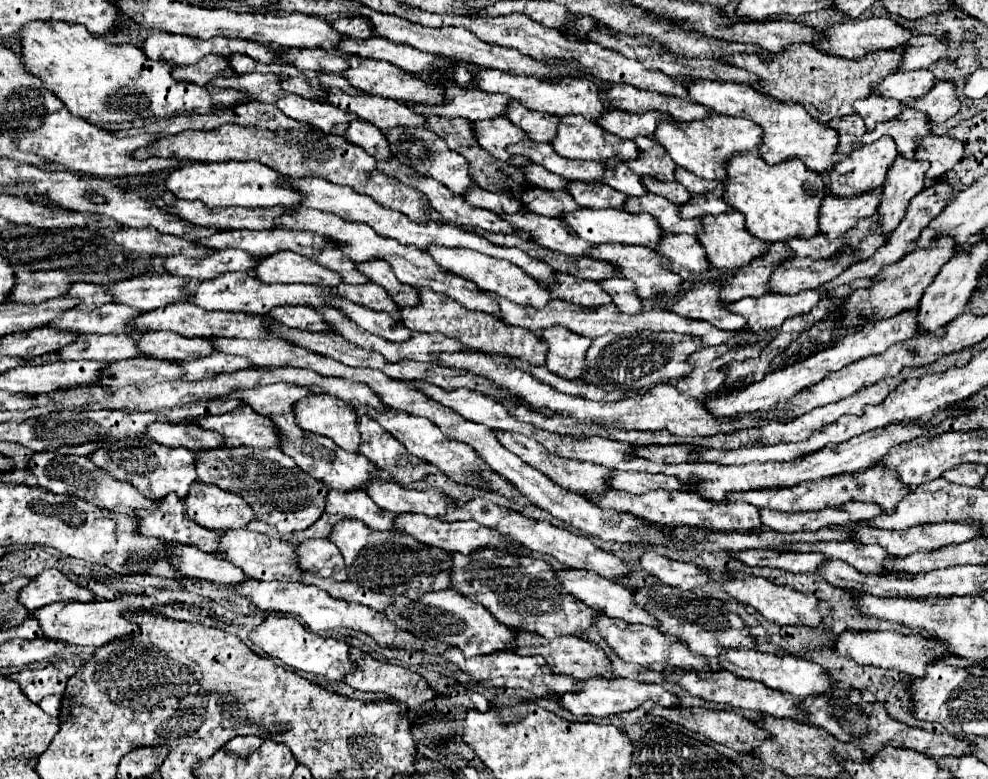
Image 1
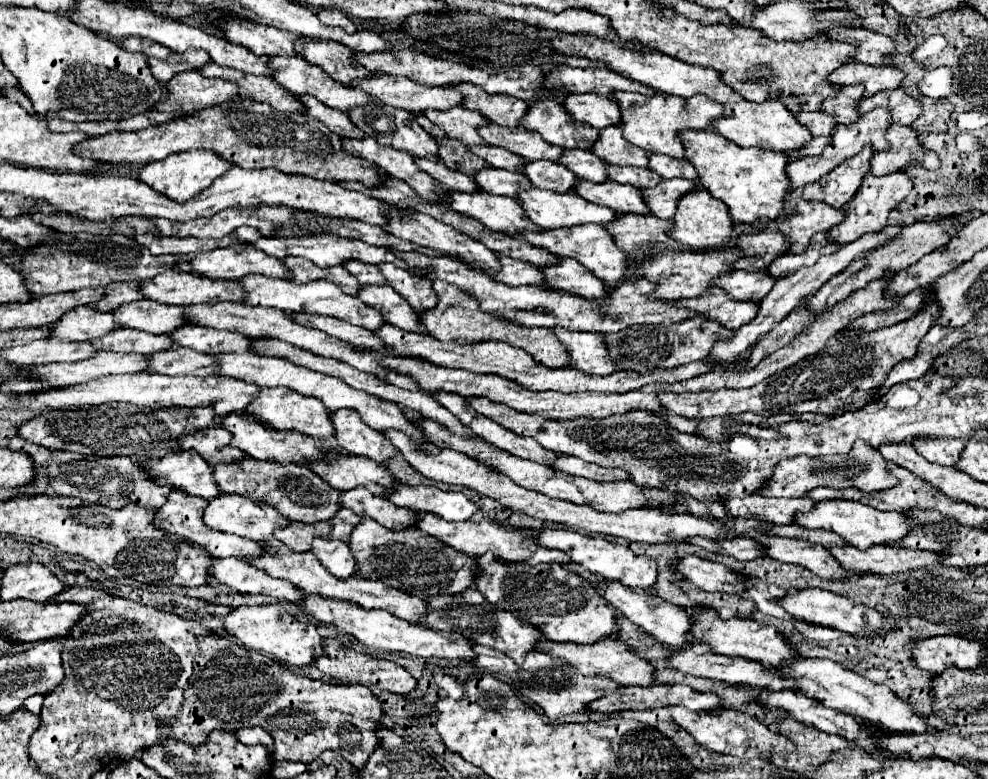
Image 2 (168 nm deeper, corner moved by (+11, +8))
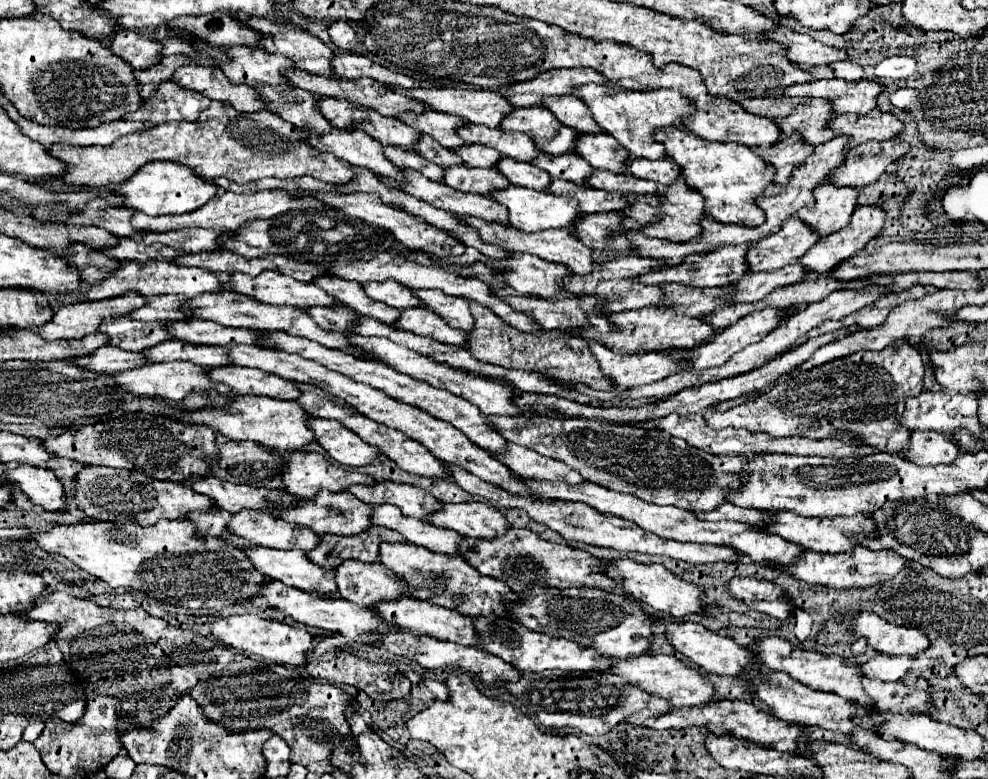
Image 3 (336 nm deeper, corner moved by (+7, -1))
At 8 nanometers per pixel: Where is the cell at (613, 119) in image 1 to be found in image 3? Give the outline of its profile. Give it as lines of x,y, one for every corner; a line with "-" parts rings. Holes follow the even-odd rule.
560,95
560,97
550,97
544,99
542,103
548,107
558,121
562,121
568,127
574,127
576,131
582,133
602,133
598,123
594,123
594,117
590,115
590,107
582,103
582,99
574,95

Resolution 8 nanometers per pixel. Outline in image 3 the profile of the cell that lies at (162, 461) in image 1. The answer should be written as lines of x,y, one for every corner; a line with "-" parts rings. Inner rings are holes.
196,475
194,479
190,479
190,487
210,499
214,499
214,505
218,509
224,509
228,513
238,513
240,509
248,507
248,509
264,509
266,501
276,501
276,503
284,503
290,505
290,501
294,499
294,495
286,493
286,491
274,491
274,489
266,489
266,487
248,487
248,485
234,485
228,481
222,481
214,475
208,477
200,477

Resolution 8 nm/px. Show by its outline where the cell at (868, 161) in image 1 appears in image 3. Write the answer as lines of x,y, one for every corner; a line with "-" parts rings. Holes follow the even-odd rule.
820,183
814,189
814,207
802,207
798,217
816,229
822,237
846,227
854,207
858,205
856,187
834,187
834,183

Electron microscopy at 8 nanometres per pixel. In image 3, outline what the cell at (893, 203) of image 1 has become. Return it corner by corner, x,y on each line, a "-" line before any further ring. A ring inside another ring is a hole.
858,205
854,209
854,215
852,215
850,223
844,229
826,235
826,239
820,239
814,247
810,247
806,251
806,255
800,259
800,265
804,267
806,273
820,273
820,275
824,275
830,269
834,269
838,263
842,263
844,259
848,259
848,257
856,255
858,251
862,251
868,245
870,239
880,235
884,223
886,223
886,211
880,205
864,205
864,207

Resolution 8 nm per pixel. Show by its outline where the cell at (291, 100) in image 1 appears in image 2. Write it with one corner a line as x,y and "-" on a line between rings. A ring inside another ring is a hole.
208,62
206,66
198,68
206,78
222,78
228,82
238,84
238,94
244,98
252,98
256,102
268,102
274,106
274,110
282,112
300,112
302,104
296,96
292,96
288,90
282,90
278,82
274,82
270,76
254,76
254,74
242,74
234,68
222,68
214,62

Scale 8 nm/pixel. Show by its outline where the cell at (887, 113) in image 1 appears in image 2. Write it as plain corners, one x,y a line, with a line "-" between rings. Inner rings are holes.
842,86
836,96
822,102
822,112
836,116
838,124
854,124
858,120
858,110
854,106
862,100
862,86

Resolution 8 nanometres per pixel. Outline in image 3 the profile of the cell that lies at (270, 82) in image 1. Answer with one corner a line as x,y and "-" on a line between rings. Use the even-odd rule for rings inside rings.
166,81
158,87
156,95
144,101
144,105
126,115
132,121
152,121
152,123
166,123
166,121
194,121
200,111
210,107
212,99
198,91
190,91
178,87
174,81

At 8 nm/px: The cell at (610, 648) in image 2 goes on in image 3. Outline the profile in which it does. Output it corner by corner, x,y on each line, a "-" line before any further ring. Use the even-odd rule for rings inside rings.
638,655
630,659
612,659
612,665
606,673
624,677
628,685
642,687
644,691
650,691
652,695
666,699
674,707
690,707
690,705
702,705
708,701
716,701
712,685
704,681
698,675
698,671
690,667
690,663
684,663
676,659
674,655

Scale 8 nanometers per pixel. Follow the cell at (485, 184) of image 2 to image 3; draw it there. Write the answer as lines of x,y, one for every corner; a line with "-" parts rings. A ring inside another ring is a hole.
466,165
446,169
444,183
462,193
478,193
484,197
490,197
490,191
502,191
502,187
510,185
510,181
496,169
470,169

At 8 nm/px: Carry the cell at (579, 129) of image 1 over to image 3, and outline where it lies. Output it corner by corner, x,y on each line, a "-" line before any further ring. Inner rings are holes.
534,105
526,109
514,109
502,123
504,131
522,131
528,133
540,151
550,155
562,155
574,151
574,143
578,143
580,133
572,127
562,125
546,107

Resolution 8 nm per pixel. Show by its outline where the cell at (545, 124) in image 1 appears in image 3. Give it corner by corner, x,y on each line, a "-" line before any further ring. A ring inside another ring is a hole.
392,89
436,111
458,115
474,125
486,125
490,129
500,127
502,119
514,111
514,107
506,103
506,97
484,89

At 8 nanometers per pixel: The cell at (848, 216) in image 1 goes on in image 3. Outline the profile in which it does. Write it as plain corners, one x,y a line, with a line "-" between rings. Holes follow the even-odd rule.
792,215
784,221
780,231
774,235
768,235
768,239
762,239
748,249
748,265
752,271
778,271
786,265
796,263
802,259
802,255
818,241
818,235
798,219
798,215

